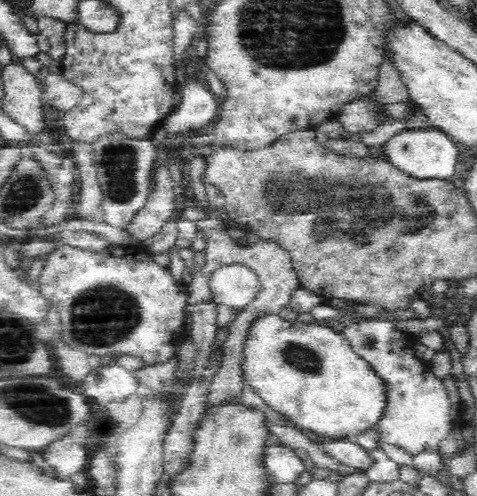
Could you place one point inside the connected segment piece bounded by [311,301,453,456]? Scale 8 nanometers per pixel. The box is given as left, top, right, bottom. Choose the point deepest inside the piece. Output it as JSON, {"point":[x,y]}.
{"point":[416,416]}

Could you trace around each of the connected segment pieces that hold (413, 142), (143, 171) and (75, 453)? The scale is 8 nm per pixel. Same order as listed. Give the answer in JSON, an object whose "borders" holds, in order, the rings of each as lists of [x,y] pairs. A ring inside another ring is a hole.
{"borders":[[[[436,127],[426,130],[404,129],[388,138],[380,150],[384,158],[388,158],[387,162],[417,179],[450,179],[459,171],[456,167],[459,156],[458,145]]],[[[118,130],[104,133],[91,142],[97,179],[102,191],[101,208],[105,222],[124,228],[134,213],[142,208],[154,187],[154,170],[158,166],[159,152],[152,140],[141,140]]],[[[64,433],[50,441],[38,454],[37,460],[52,466],[58,480],[66,480],[83,469],[83,464],[86,464],[86,448],[78,444],[71,433]]]]}

